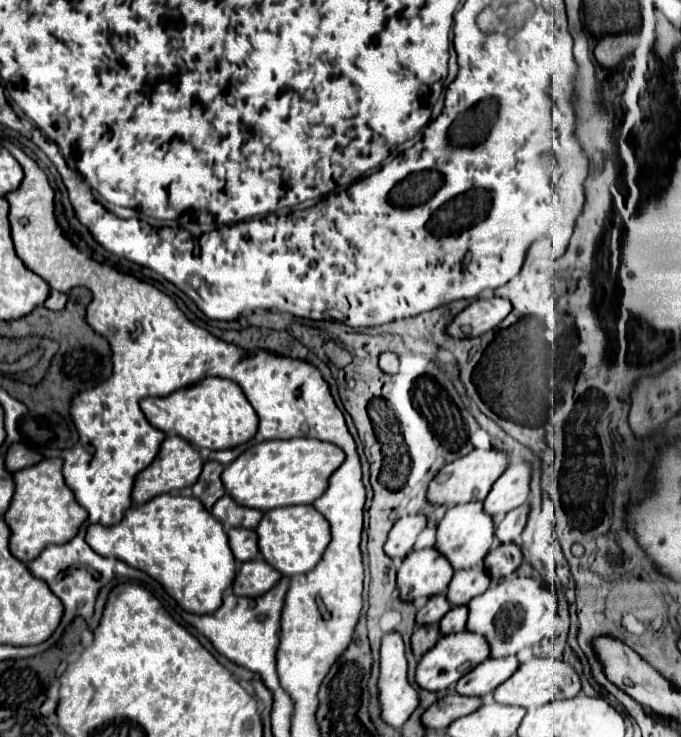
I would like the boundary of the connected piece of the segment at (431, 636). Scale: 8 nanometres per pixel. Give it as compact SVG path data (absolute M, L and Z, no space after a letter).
M419 626L415 632L413 632L413 638L411 638L411 648L413 648L413 654L415 658L419 660L425 652L429 652L437 640L439 640L439 628L437 626Z

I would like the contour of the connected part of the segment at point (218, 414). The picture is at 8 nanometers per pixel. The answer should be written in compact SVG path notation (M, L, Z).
M205 378L163 398L143 398L139 406L153 428L165 434L177 434L195 448L209 450L225 450L245 444L255 436L259 422L239 384L227 378Z

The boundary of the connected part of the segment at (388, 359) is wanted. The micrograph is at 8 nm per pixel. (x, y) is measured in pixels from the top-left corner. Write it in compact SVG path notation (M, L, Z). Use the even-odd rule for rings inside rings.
M385 352L385 354L381 354L381 358L379 358L379 366L381 366L381 370L385 372L385 374L397 374L397 366L399 366L399 360L397 360L397 356L395 354L391 354L391 352Z

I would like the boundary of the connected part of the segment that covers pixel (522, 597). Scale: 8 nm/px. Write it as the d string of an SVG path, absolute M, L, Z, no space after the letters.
M513 578L507 582L491 584L485 594L475 596L469 602L469 620L465 630L477 632L489 640L491 658L505 658L541 642L553 630L555 620L557 596L551 584L537 578Z

